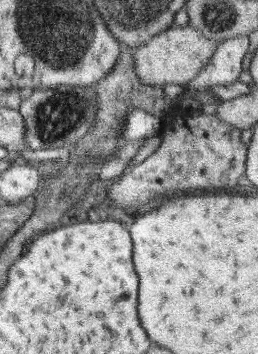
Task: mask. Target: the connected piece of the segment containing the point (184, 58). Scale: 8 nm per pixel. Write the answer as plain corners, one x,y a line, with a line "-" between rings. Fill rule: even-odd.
173,25
152,40
134,49
133,66
139,79
145,84
164,86
167,84
184,85
207,66
215,54
218,43
205,37
202,32
192,26
179,27

